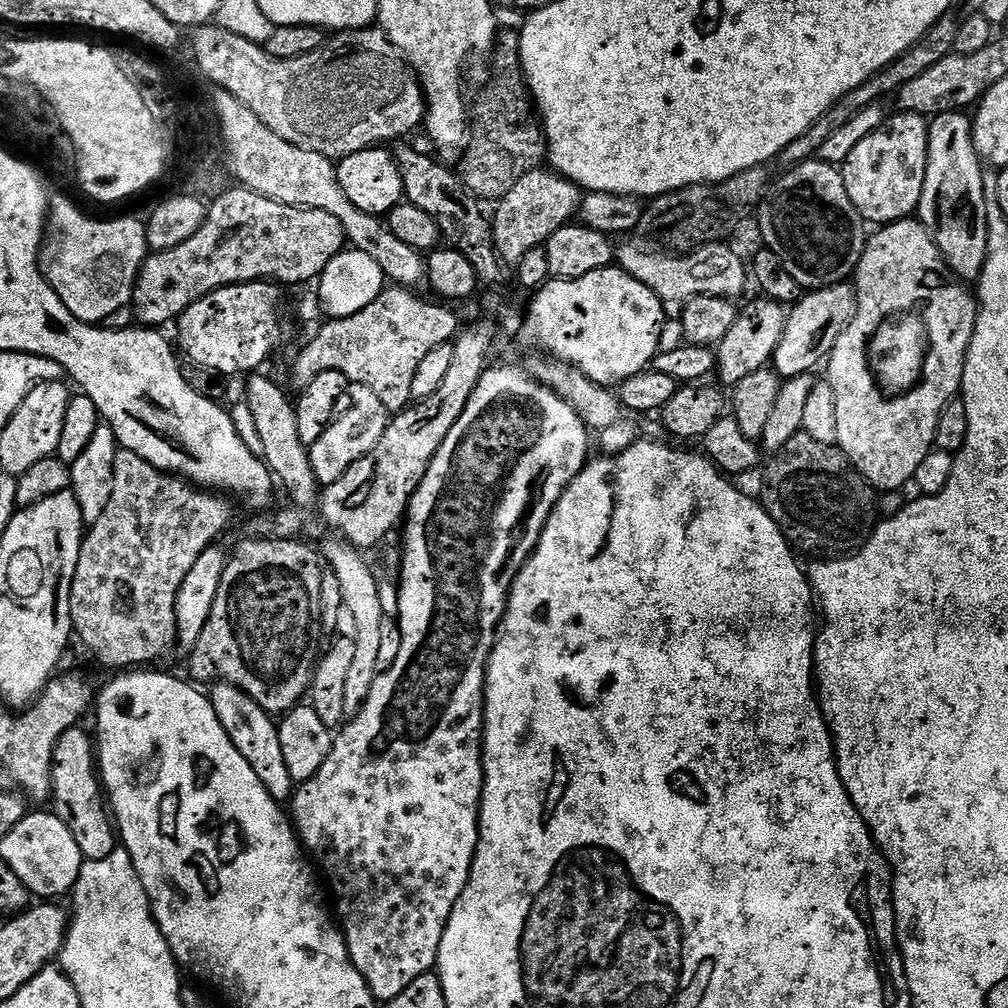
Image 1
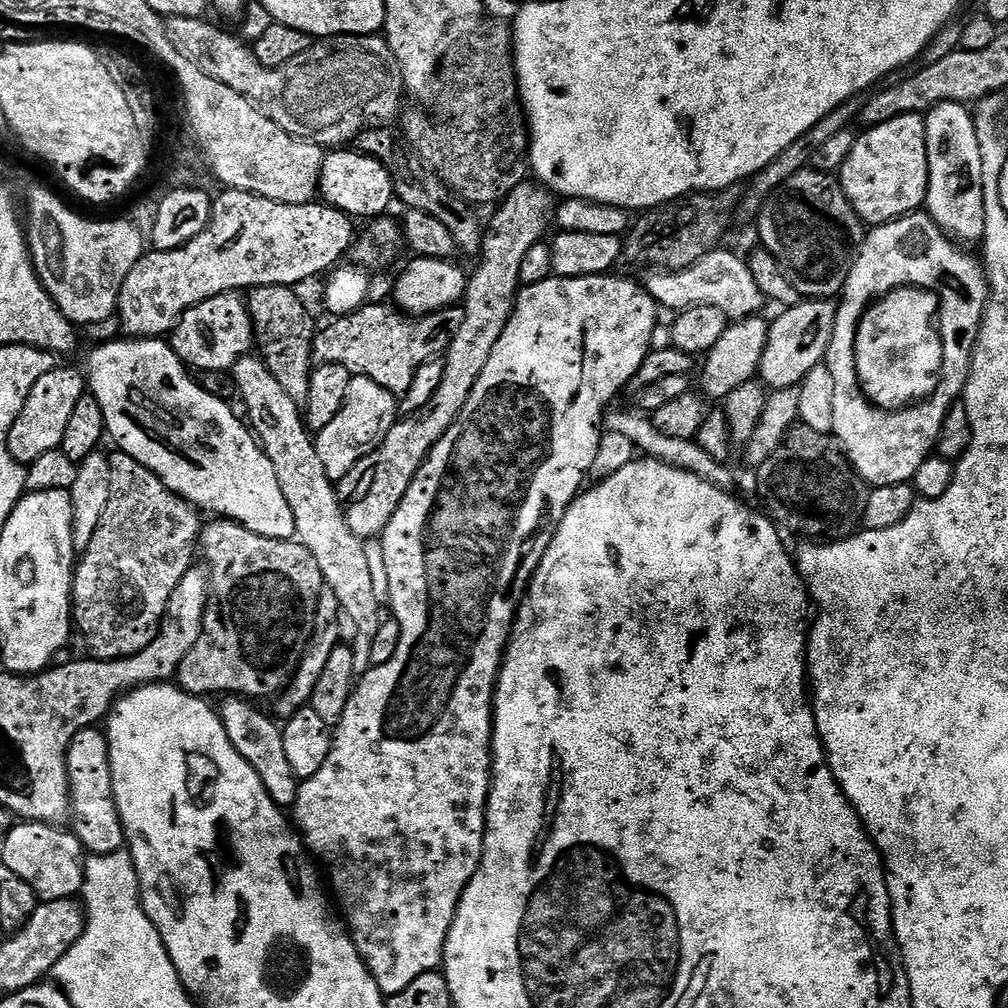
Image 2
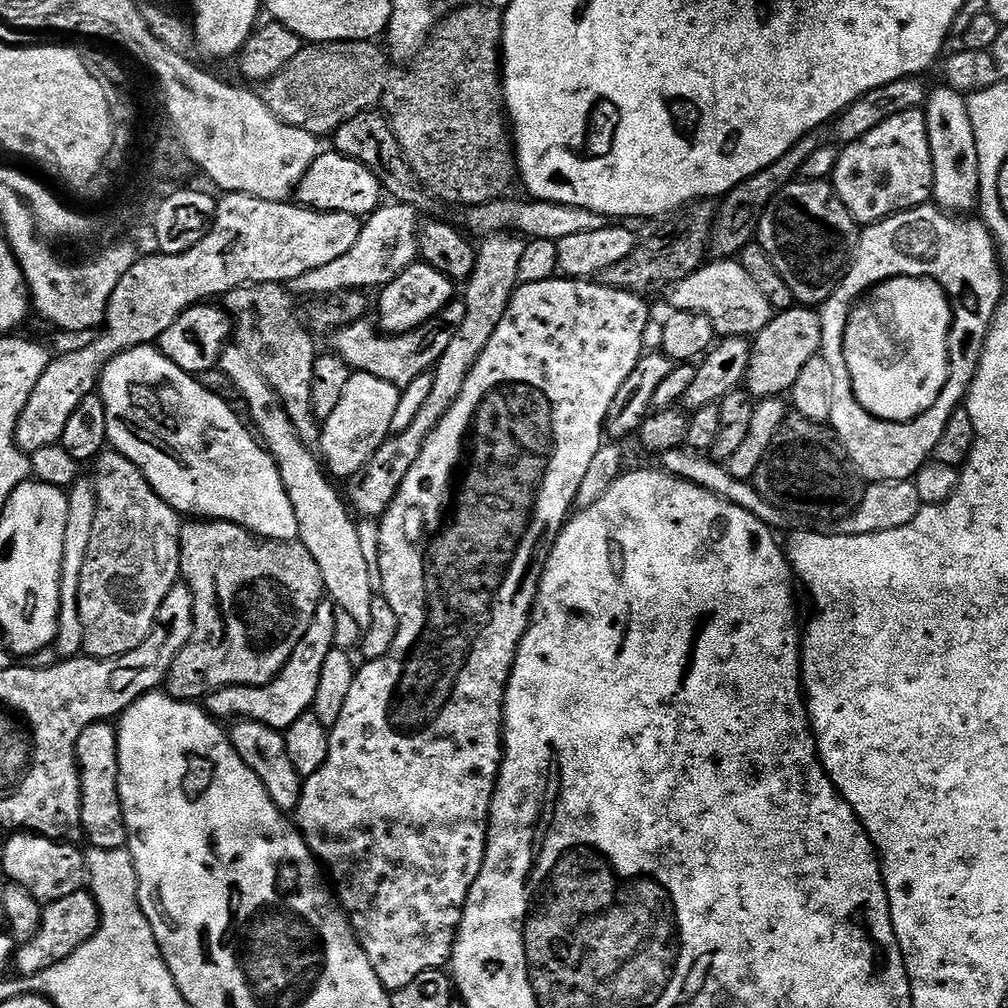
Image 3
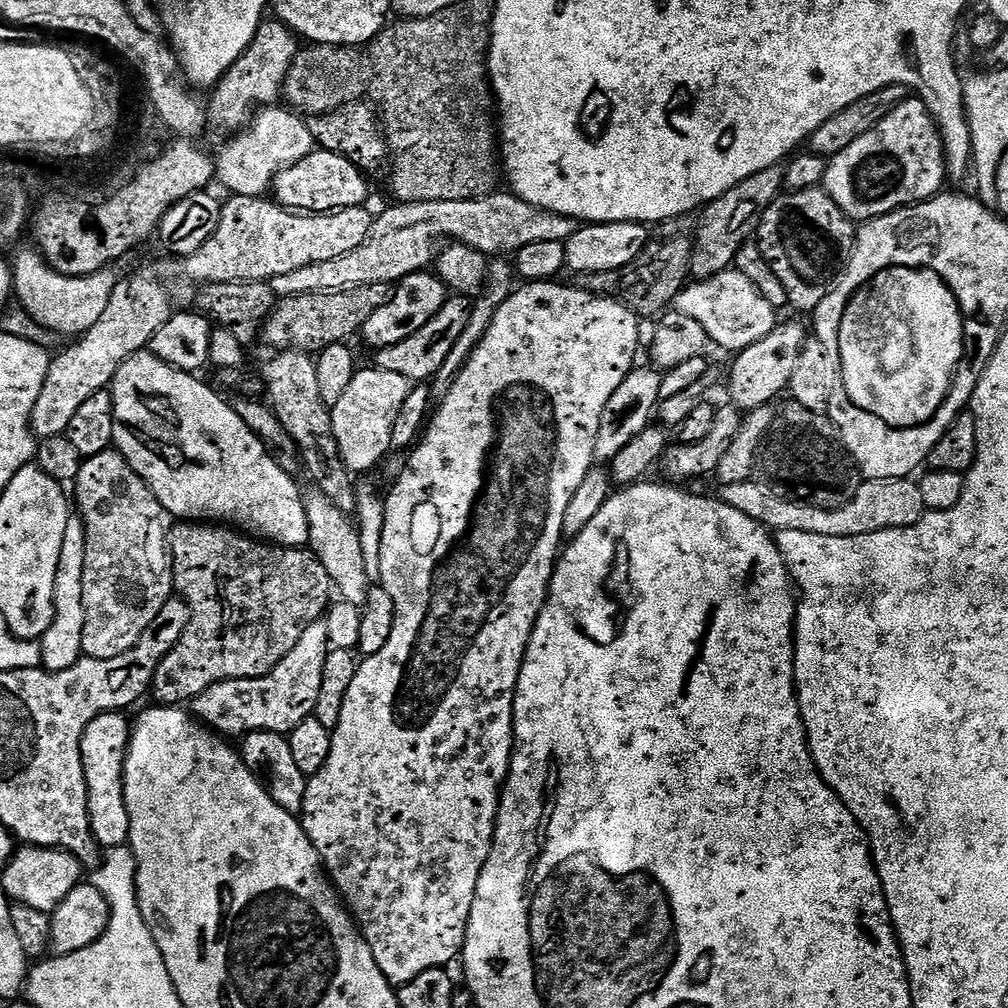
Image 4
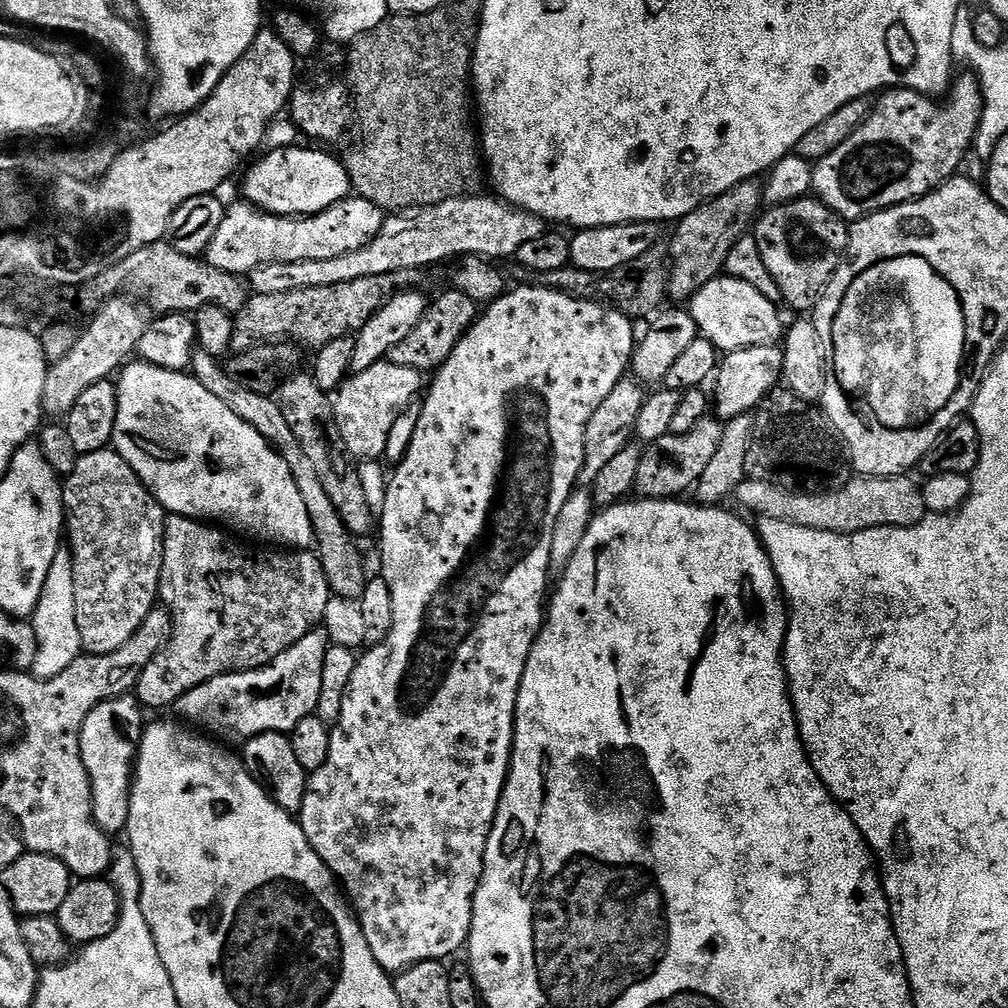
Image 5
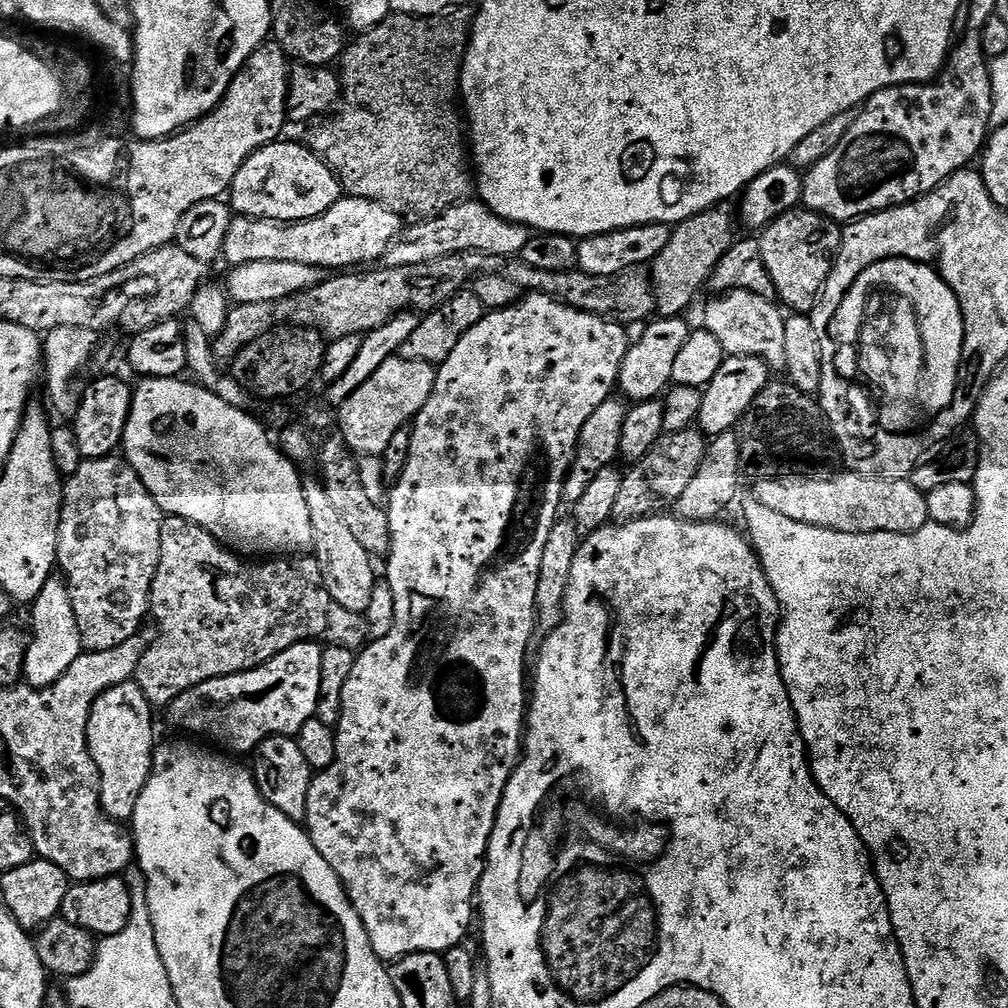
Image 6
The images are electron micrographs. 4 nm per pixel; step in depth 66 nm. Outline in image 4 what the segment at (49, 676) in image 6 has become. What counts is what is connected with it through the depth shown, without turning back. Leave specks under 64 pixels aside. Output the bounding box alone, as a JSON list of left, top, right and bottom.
[39,514,86,672]

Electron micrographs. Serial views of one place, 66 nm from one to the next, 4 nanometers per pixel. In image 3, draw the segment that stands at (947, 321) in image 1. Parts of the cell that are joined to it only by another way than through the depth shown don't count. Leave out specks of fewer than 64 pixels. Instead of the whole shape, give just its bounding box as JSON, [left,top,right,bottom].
[819,202,1006,481]

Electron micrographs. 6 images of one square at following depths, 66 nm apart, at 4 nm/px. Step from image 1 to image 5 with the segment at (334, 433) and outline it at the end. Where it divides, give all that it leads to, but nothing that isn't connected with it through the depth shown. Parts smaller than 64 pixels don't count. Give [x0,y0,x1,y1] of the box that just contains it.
[334,358,425,462]

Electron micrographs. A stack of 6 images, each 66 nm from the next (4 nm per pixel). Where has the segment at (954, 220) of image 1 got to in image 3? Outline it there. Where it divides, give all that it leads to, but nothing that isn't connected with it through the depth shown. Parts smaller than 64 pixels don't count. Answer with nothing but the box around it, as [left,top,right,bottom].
[926,86,980,214]

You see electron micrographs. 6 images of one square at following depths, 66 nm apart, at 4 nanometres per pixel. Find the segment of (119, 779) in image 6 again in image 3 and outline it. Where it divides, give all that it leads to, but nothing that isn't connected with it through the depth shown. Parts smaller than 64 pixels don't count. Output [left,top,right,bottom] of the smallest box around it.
[76,723,128,850]

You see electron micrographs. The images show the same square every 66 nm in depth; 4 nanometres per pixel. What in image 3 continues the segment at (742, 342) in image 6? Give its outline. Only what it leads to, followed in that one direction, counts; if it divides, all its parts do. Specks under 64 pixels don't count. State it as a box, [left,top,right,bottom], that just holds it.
[666,259,774,337]

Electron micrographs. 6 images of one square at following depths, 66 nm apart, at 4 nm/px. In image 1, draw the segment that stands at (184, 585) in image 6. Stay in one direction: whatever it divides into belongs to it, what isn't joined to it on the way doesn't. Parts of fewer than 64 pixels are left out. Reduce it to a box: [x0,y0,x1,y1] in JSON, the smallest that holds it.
[187,538,324,714]

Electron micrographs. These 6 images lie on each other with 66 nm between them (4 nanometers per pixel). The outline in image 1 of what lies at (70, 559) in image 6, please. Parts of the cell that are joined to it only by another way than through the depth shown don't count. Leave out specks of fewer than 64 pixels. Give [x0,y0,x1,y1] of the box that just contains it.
[70,451,228,670]

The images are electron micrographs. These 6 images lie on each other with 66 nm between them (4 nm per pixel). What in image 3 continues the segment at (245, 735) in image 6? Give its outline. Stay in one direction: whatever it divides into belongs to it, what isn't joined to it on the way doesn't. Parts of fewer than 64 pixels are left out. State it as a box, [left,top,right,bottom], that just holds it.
[206,602,337,730]

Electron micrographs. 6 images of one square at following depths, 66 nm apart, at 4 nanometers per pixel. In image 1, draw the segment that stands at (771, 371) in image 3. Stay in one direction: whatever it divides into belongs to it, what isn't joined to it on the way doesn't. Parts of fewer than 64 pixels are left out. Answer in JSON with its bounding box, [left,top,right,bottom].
[774,283,856,376]

